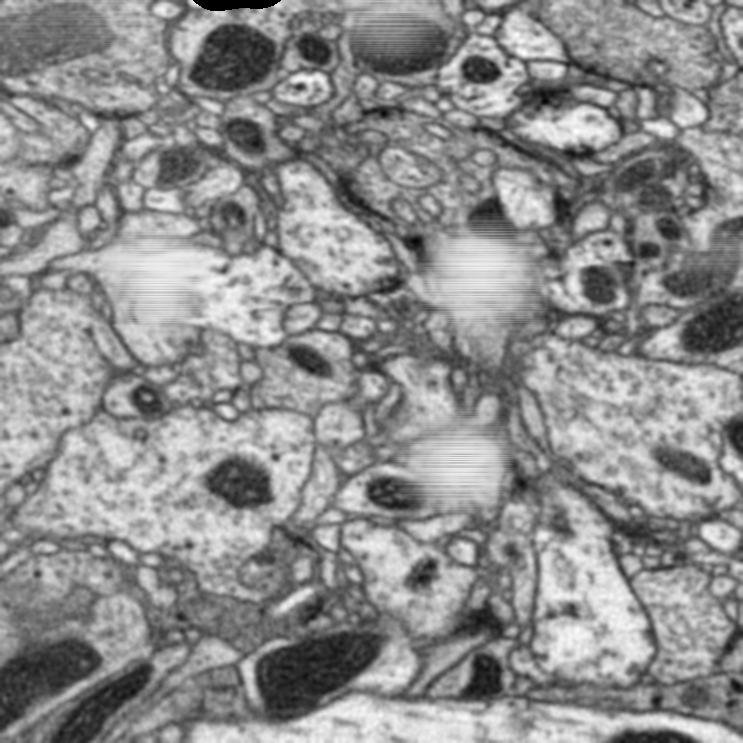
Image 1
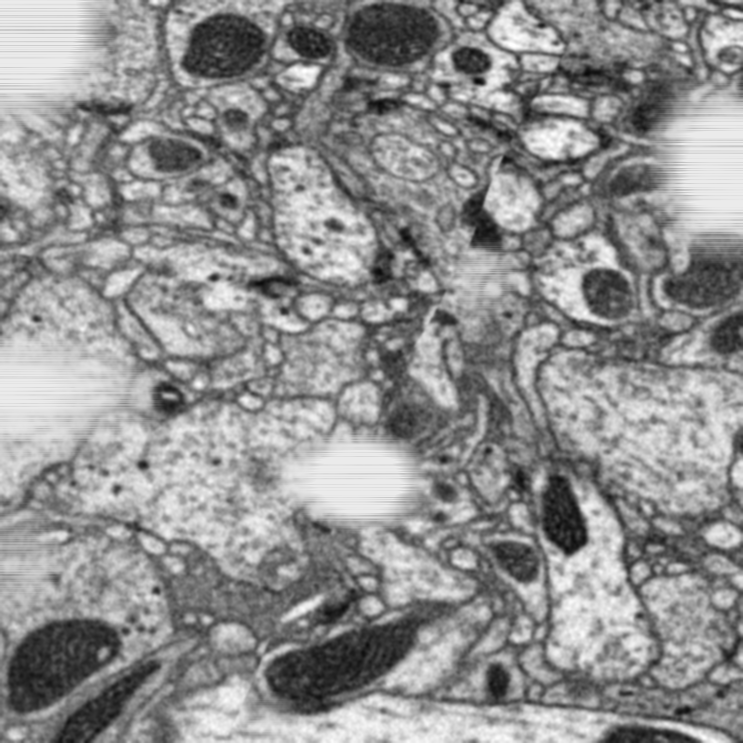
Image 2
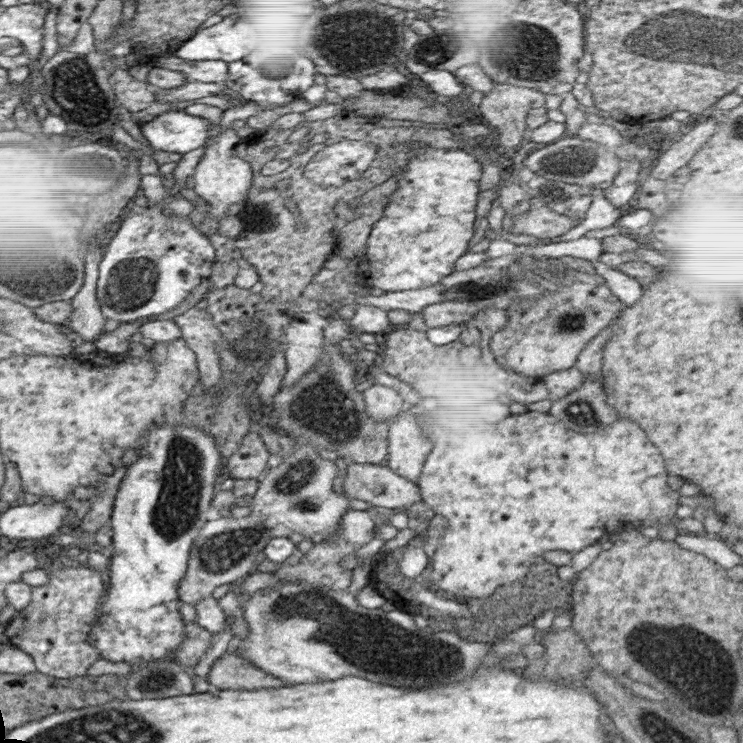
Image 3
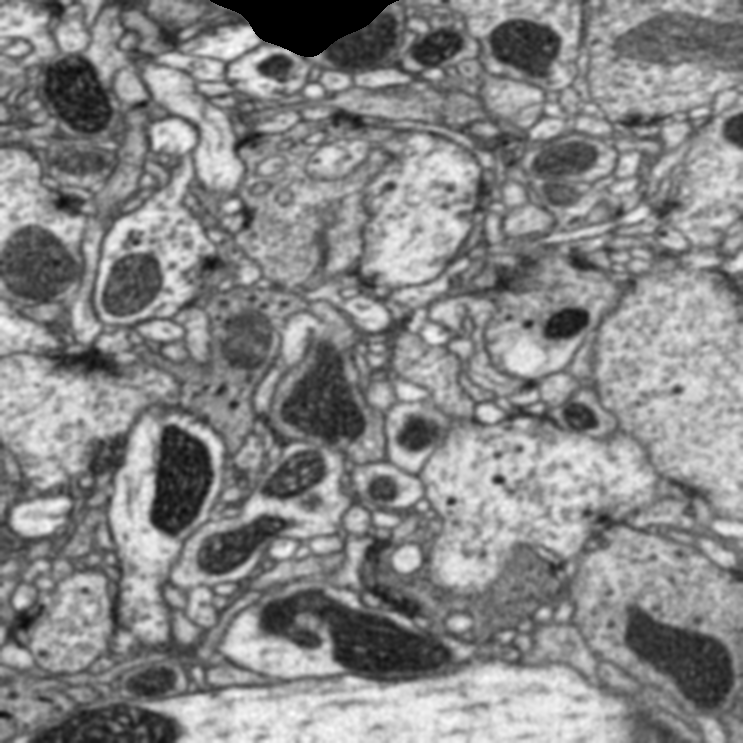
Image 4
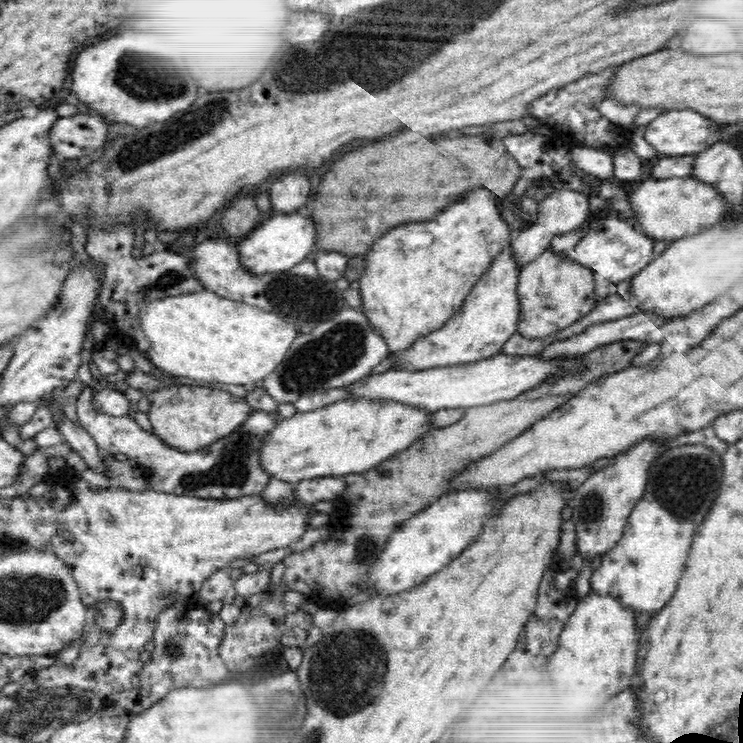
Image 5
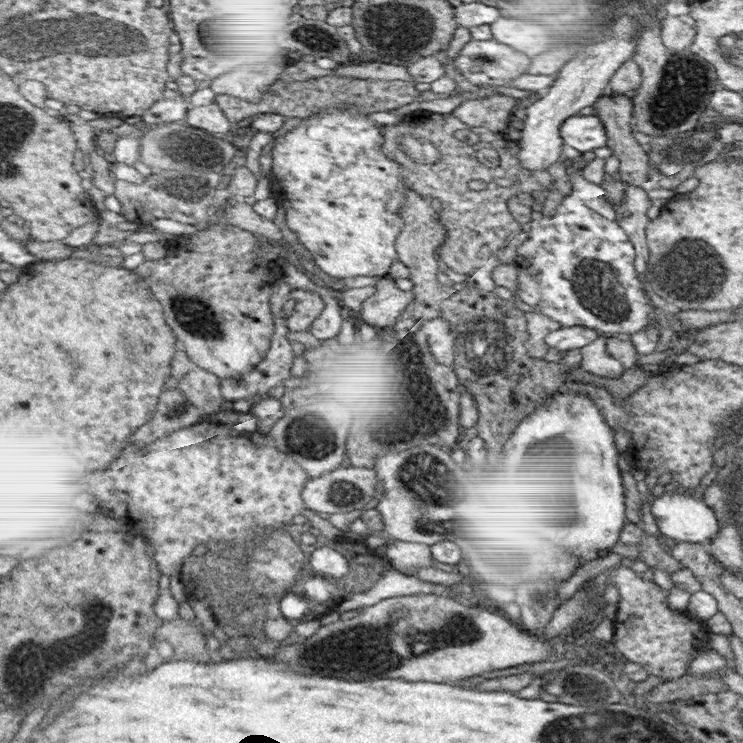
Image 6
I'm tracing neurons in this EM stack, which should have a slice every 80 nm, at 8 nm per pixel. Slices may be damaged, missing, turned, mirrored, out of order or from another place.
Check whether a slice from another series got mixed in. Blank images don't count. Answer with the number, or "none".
5

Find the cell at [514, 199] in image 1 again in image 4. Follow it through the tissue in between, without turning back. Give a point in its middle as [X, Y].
[217, 166]

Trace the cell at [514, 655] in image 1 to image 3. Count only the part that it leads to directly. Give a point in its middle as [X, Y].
[198, 639]

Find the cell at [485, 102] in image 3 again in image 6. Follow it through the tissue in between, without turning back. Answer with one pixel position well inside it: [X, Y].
[246, 83]

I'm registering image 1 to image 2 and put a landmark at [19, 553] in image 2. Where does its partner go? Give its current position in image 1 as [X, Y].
[1, 564]

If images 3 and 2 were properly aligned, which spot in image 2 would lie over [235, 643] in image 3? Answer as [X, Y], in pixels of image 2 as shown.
[502, 652]

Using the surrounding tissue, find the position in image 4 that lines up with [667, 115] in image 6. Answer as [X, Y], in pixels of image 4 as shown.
[87, 121]

